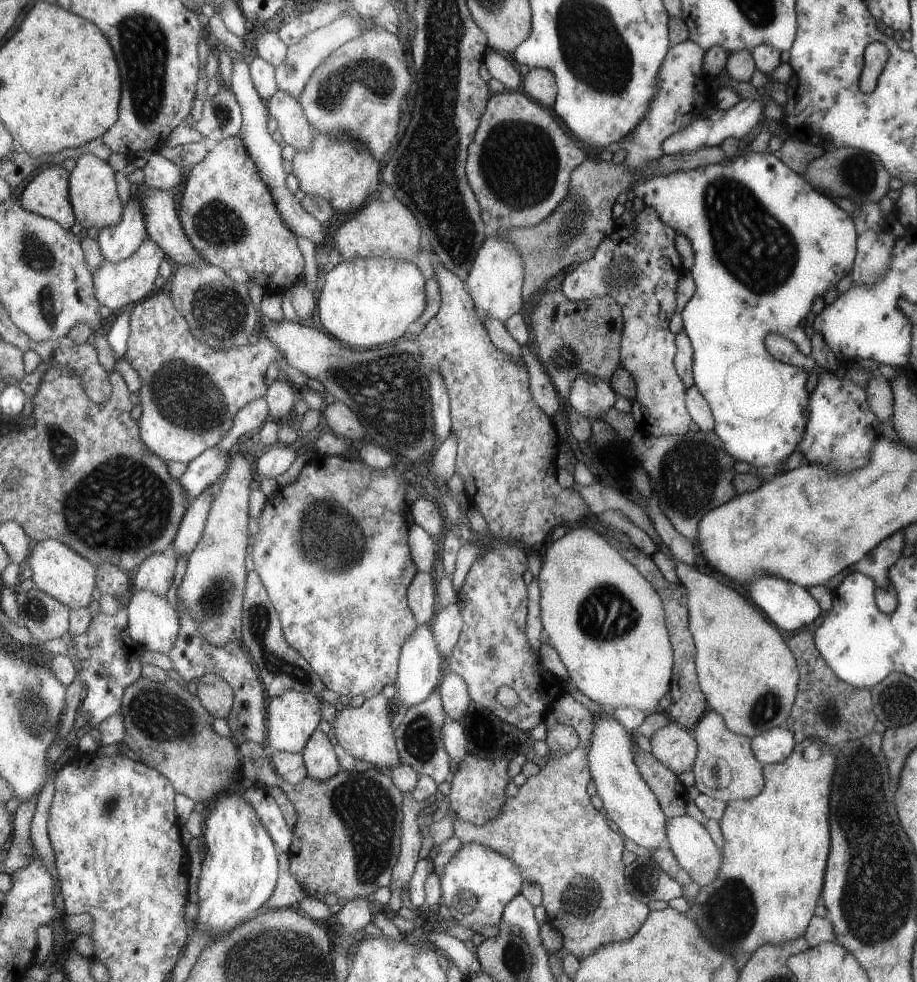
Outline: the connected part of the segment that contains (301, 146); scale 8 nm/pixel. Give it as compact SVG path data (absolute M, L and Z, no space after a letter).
M281 90L267 103L270 116L277 120L277 130L283 141L296 151L308 151L311 148L313 128L303 114L300 99Z

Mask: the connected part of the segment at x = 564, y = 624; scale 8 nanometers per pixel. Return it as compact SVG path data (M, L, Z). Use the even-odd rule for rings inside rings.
M570 526L561 538L551 541L545 548L540 562L540 570L537 576L538 587L540 590L540 614L542 619L543 634L549 637L550 646L552 646L559 657L559 660L565 667L572 684L581 692L597 704L607 709L615 707L633 707L634 709L643 711L644 713L654 712L658 708L658 703L665 692L669 690L669 682L671 682L671 673L673 668L672 648L669 646L669 638L667 638L667 629L664 623L664 610L661 599L654 587L647 584L647 579L631 566L627 559L621 558L617 550L613 550L601 536L597 536L593 530L589 528L579 528Z

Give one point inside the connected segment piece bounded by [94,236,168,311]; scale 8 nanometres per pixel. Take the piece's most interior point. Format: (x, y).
(117, 285)

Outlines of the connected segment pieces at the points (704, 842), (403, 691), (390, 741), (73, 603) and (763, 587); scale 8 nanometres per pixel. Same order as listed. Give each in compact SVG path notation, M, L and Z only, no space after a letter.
M686 814L666 821L666 839L681 868L699 887L708 885L722 865L709 832Z
M417 624L414 632L407 637L401 648L401 656L398 658L398 674L393 686L396 693L391 697L391 712L395 713L397 708L420 703L426 696L438 686L440 677L444 671L435 641L432 637L430 626Z
M379 692L374 697L365 699L358 708L343 707L341 711L335 713L332 727L337 744L341 745L345 752L376 769L391 770L401 764L401 759L394 739L394 730L389 726L387 704L389 702L386 695Z
M59 539L36 542L32 547L28 562L33 569L35 586L59 599L59 602L72 611L87 609L87 606L93 602L93 592L97 587L98 567L88 558L67 546L67 543Z
M761 575L747 586L747 594L753 600L755 606L762 610L779 630L784 630L785 633L799 631L801 626L806 627L809 622L817 619L817 614L821 612L817 602L805 592L804 588L799 588L796 584L788 583L783 579L771 577L770 575Z

